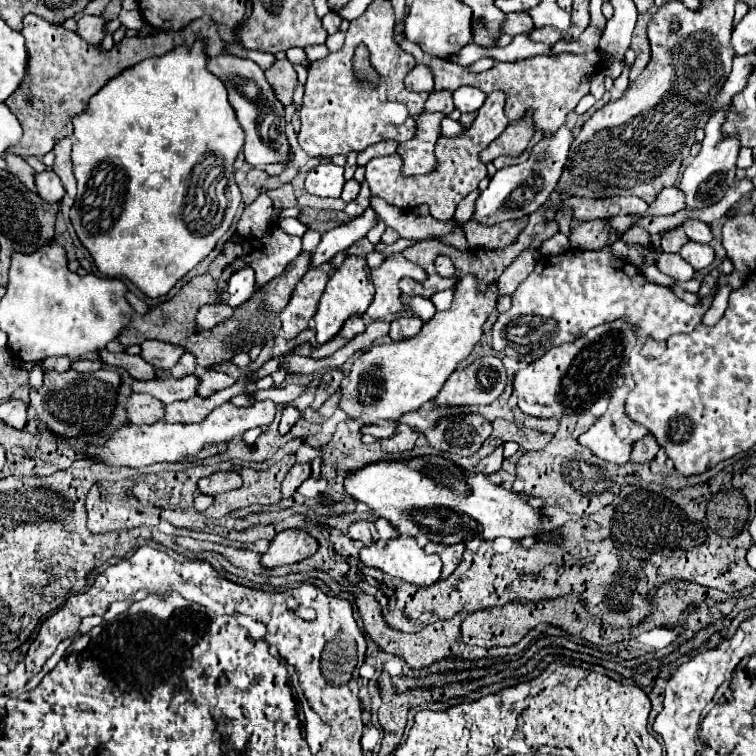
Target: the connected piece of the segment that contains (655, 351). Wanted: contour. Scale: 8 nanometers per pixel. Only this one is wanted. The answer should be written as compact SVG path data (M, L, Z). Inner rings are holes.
M649 338L642 346L640 353L645 357L658 357L666 349L665 342L656 342L654 339Z

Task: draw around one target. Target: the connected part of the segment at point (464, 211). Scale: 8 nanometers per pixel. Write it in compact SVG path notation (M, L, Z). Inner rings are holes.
M474 190L458 204L454 214L454 221L456 221L458 225L463 225L466 221L470 220L474 212L475 201L479 194L480 190Z

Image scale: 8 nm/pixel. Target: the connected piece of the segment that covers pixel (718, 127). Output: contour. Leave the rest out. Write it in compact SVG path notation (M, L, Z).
M732 103L724 105L722 109L716 109L716 111L708 113L708 121L704 125L706 137L702 141L702 149L692 159L692 163L684 169L684 173L680 177L680 183L678 183L678 187L686 193L686 207L702 209L702 207L708 207L712 203L718 203L726 195L728 187L736 181L736 169L738 169L736 161L738 161L740 141L738 141L738 135L728 135L722 129L724 119L728 119L730 109L732 109Z

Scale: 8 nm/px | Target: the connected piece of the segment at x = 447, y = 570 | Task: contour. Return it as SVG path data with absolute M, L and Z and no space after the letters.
M428 543L424 547L426 553L436 553L442 557L442 579L448 577L456 567L458 563L462 561L462 553L464 553L464 543L456 543L456 545L446 545L446 543Z

